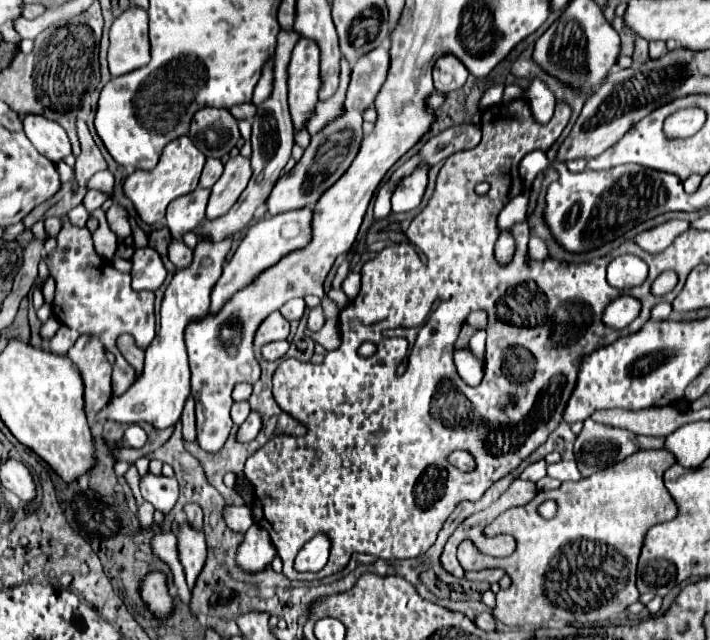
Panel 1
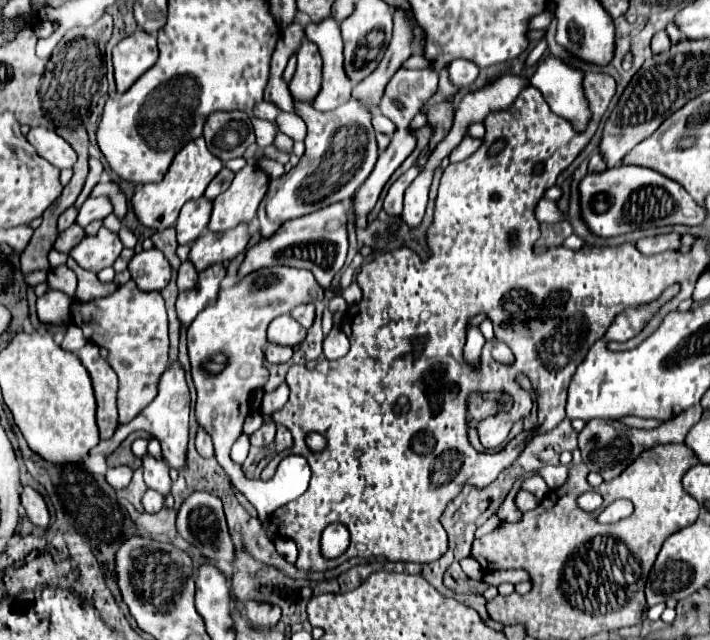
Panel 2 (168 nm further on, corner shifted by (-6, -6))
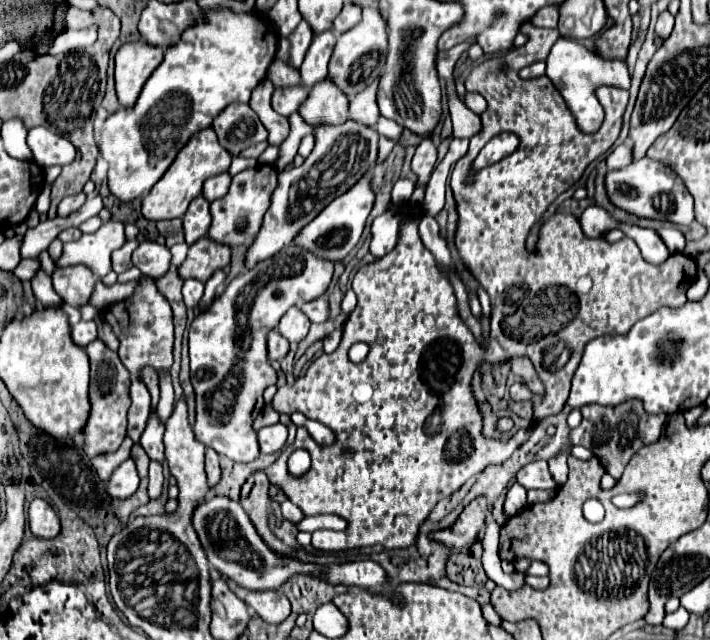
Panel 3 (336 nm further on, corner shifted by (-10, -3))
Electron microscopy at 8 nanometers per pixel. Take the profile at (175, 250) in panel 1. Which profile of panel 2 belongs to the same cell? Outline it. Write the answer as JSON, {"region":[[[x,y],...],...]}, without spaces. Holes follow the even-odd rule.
{"region":[[[183,261],[181,267],[179,267],[177,287],[179,287],[181,291],[187,291],[187,289],[191,289],[191,287],[195,285],[195,281],[197,281],[197,269],[193,267],[191,261]]]}

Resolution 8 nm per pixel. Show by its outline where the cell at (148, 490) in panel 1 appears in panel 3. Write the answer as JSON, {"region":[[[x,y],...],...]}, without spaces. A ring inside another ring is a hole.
{"region":[[[153,408],[147,420],[147,428],[141,436],[141,446],[145,448],[145,452],[149,454],[151,460],[163,462],[165,454],[163,454],[163,422],[157,416],[157,410]]]}

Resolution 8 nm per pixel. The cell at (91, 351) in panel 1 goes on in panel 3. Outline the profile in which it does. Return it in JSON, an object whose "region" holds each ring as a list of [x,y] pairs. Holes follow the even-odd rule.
{"region":[[[93,340],[87,348],[87,356],[91,360],[91,384],[89,384],[89,402],[91,412],[87,418],[87,424],[83,426],[83,440],[85,440],[85,454],[89,458],[95,458],[99,454],[115,452],[123,438],[127,436],[127,410],[131,404],[127,388],[131,386],[127,368],[123,368],[123,362],[119,360],[119,354],[109,350],[101,340]]]}

